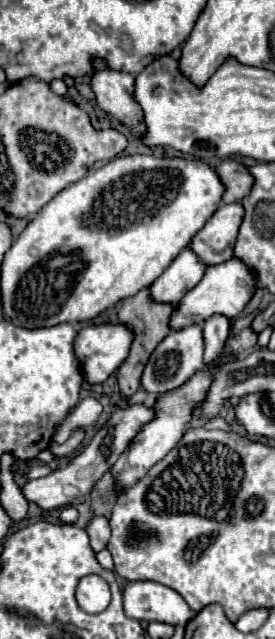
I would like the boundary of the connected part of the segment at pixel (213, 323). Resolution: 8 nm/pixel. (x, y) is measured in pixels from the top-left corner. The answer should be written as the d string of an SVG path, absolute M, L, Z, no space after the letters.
M214 314L204 322L204 342L206 342L204 362L206 364L210 364L214 358L218 358L224 352L228 336L230 336L230 322L226 316Z

